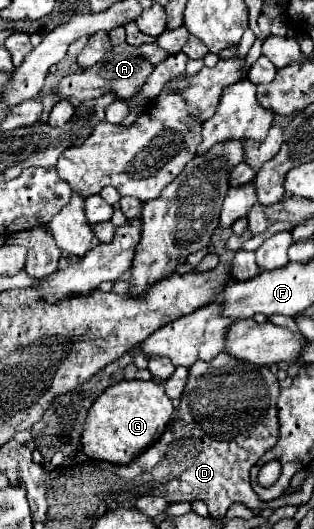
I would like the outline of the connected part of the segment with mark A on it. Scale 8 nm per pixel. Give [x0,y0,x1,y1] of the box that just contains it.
[51,43,153,103]

